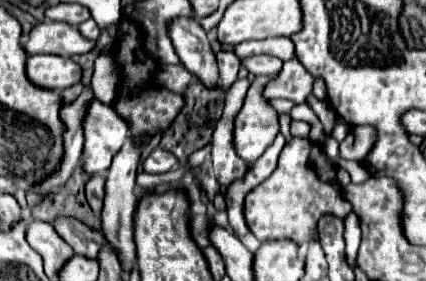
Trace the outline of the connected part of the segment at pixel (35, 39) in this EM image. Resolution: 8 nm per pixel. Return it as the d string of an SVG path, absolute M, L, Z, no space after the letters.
M40 22L32 28L24 50L28 54L58 54L58 56L76 56L96 50L96 40L88 40L80 34L76 26L68 22Z

